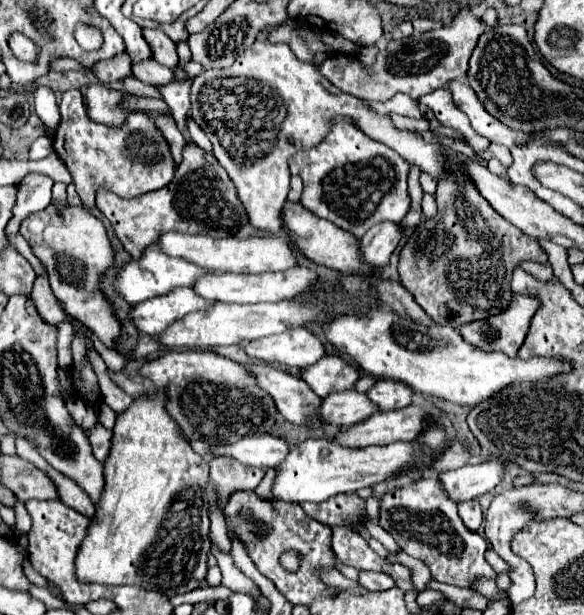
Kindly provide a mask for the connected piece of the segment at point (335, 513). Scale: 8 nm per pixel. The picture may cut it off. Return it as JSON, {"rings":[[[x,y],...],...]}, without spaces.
{"rings":[[[338,494],[334,498],[328,498],[326,502],[314,504],[314,502],[302,502],[302,510],[326,524],[326,526],[348,526],[354,522],[362,532],[366,532],[360,524],[360,516],[364,514],[364,500],[356,494]]]}

